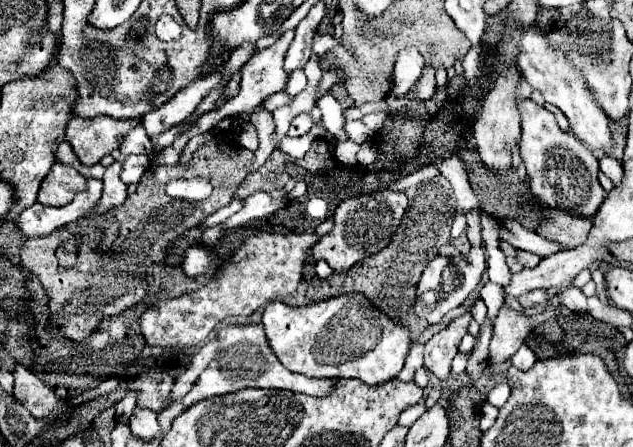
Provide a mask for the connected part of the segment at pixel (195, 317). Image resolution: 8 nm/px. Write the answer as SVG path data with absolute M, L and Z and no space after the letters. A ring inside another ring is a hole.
M265 234L265 240L249 240L249 248L241 248L241 254L233 256L233 268L227 270L225 276L215 276L209 280L207 286L183 294L179 298L161 298L155 306L147 308L141 316L141 334L145 338L147 346L159 346L159 348L191 348L199 342L203 342L209 332L223 322L227 316L249 316L253 314L259 306L283 298L291 294L297 284L303 278L303 264L307 258L307 250L319 240L317 234Z

